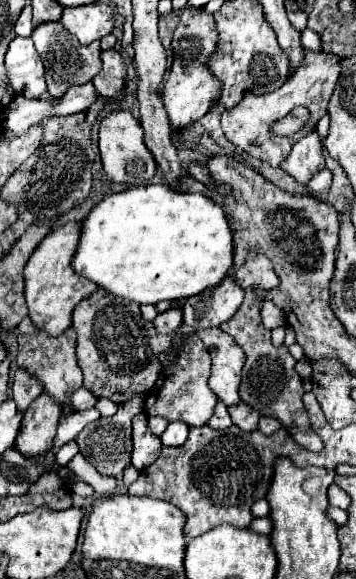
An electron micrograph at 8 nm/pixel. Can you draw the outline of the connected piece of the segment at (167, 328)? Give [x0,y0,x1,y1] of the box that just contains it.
[154,308,182,336]

